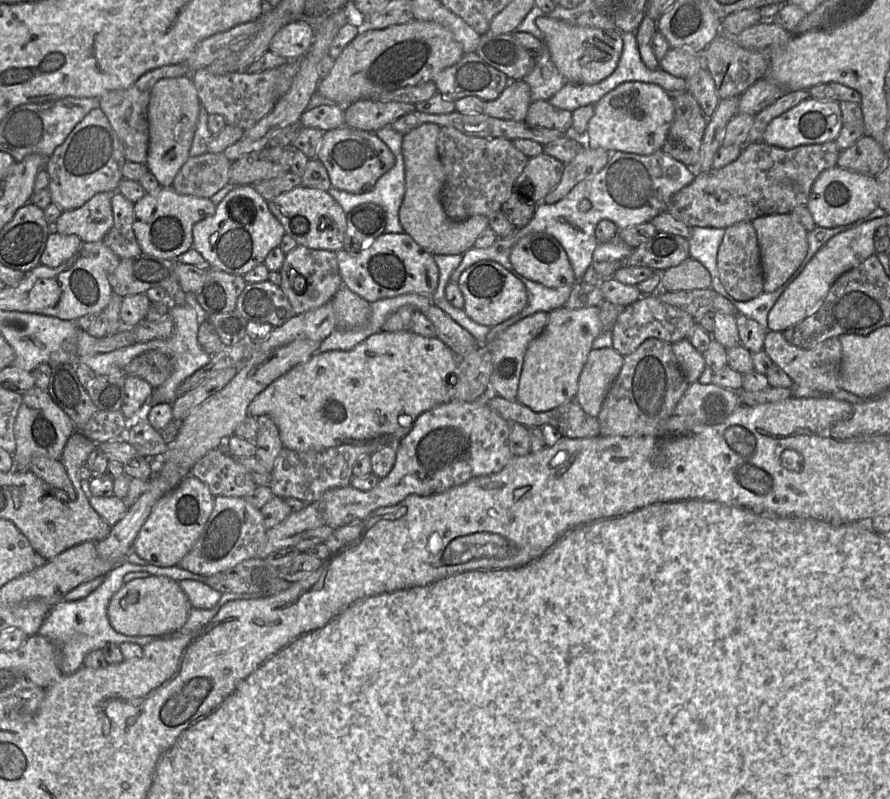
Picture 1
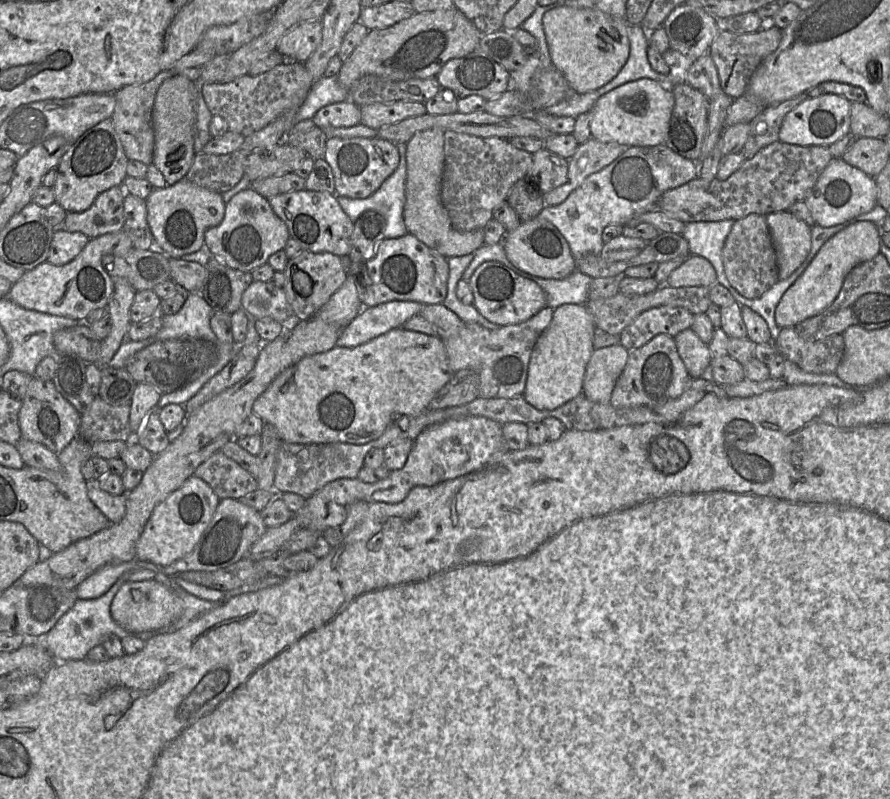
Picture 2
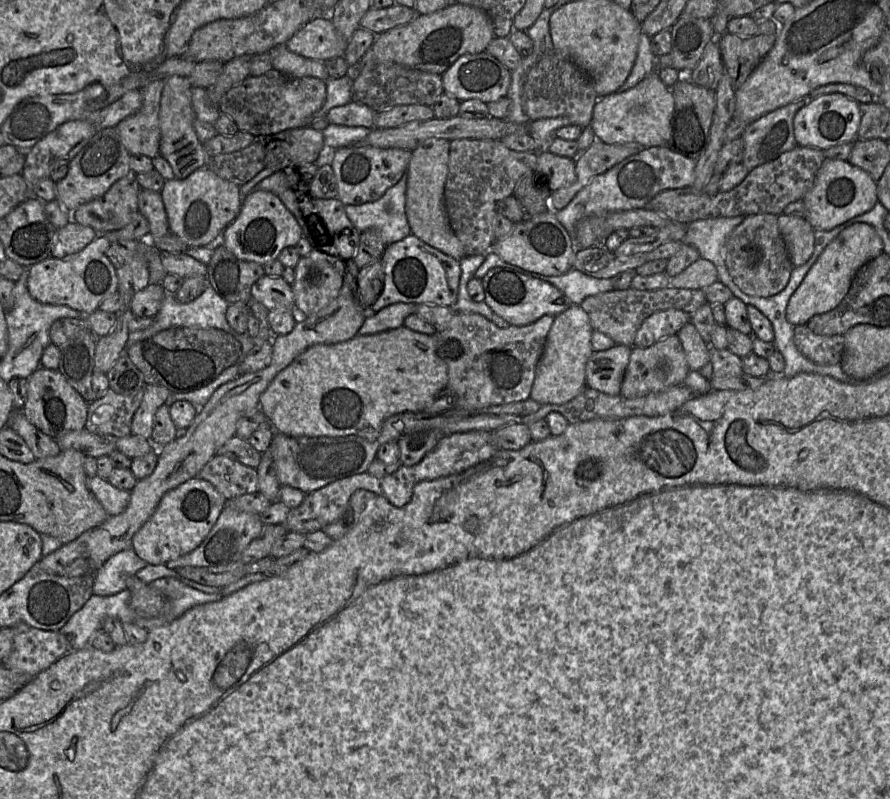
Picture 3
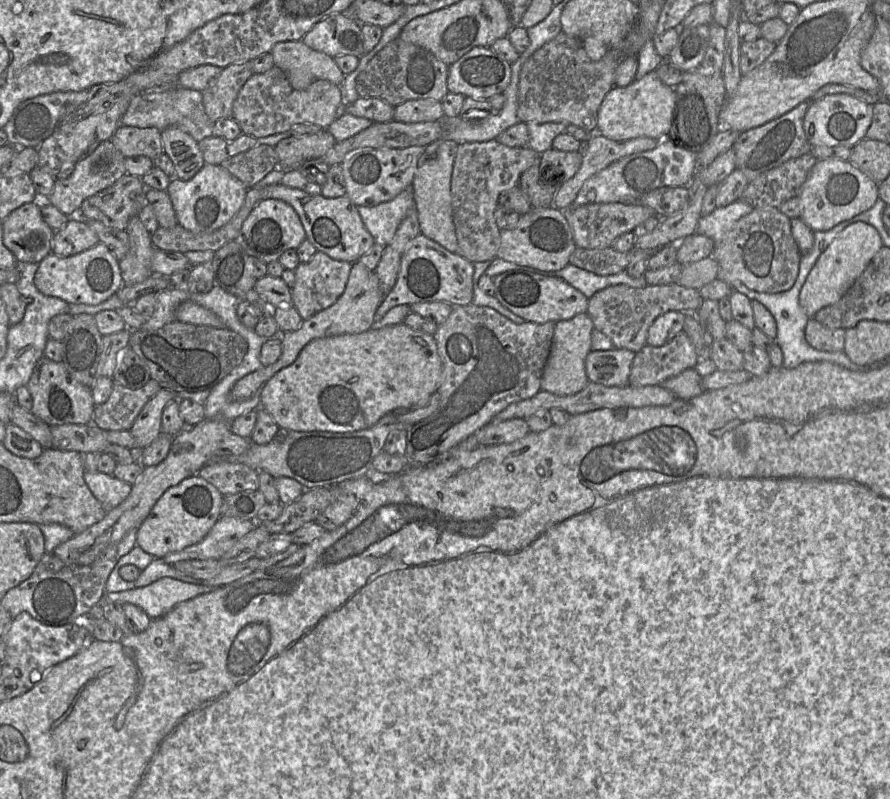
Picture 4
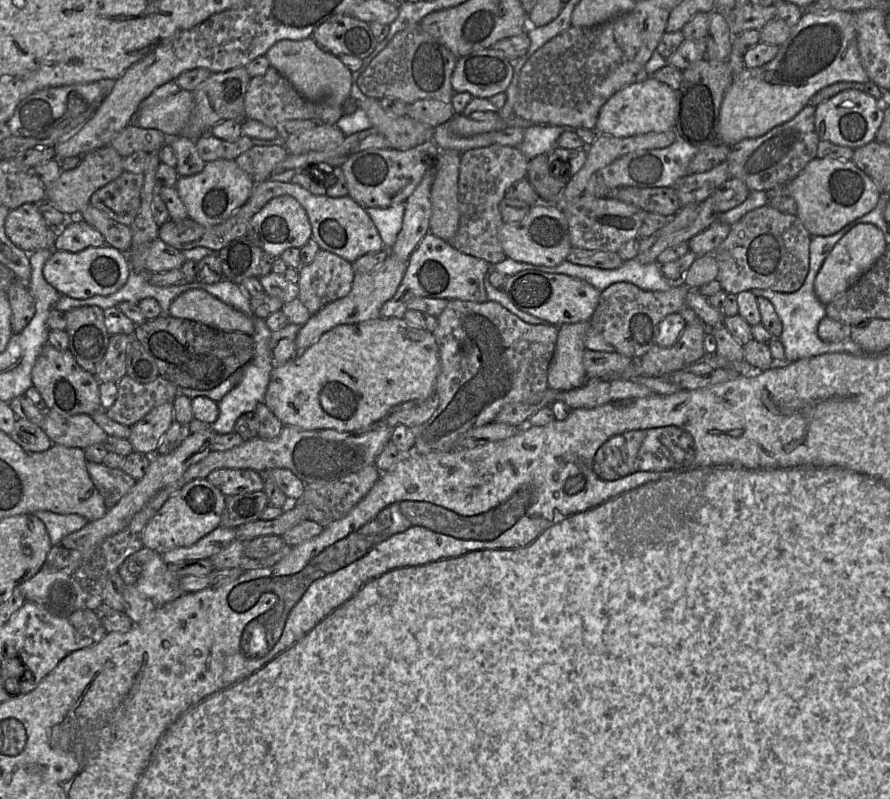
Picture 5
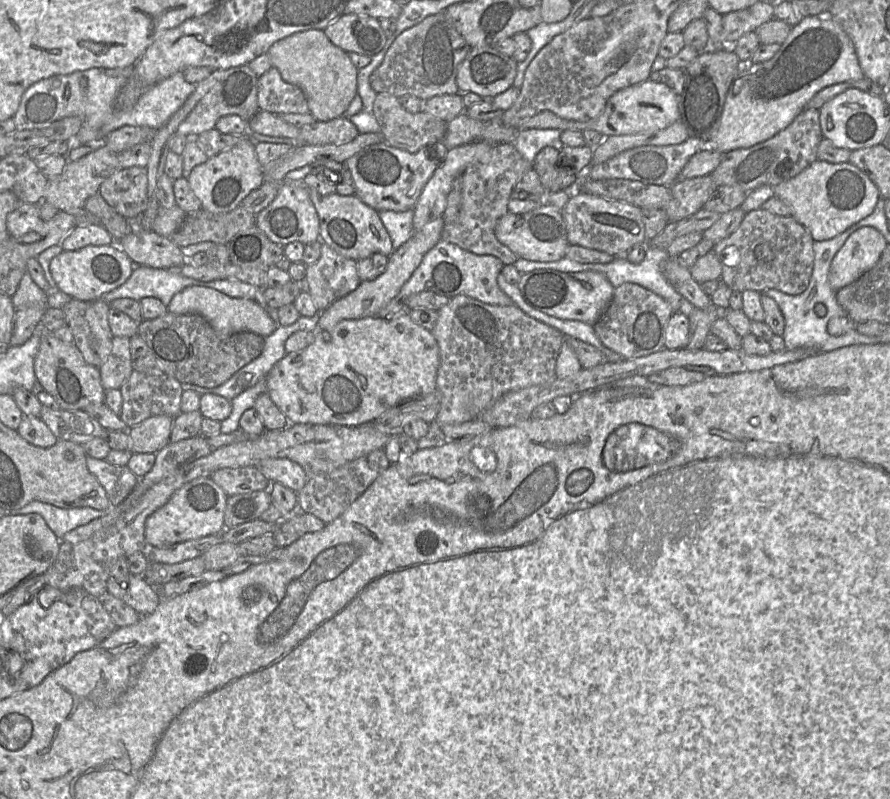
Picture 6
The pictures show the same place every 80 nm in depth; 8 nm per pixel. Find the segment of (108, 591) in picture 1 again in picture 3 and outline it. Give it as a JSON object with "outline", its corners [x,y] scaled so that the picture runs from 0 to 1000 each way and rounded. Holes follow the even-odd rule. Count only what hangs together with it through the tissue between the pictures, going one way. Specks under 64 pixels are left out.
{"outline":[[[144,737],[122,746],[103,745],[67,787],[76,797],[81,814],[98,810],[104,795],[115,787],[115,780],[120,772],[130,773],[137,781],[152,781],[157,771],[146,760],[146,746]]]}

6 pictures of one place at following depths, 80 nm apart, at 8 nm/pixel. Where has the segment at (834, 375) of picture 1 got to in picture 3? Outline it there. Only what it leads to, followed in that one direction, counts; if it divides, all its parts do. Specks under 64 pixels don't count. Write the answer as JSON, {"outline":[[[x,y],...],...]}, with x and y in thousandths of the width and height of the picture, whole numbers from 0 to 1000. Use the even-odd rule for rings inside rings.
{"outline":[[[906,406],[893,408],[892,428],[897,438],[920,457],[939,457],[948,439],[948,419],[918,419]]]}

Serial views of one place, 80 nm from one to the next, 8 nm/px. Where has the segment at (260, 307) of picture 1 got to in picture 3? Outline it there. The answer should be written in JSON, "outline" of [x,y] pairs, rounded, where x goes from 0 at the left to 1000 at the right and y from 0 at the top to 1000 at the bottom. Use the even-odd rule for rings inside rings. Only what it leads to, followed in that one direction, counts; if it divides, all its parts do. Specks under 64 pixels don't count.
{"outline":[[[297,344],[282,359],[282,372],[294,379],[302,390],[330,388],[330,370],[327,358],[316,347]]]}

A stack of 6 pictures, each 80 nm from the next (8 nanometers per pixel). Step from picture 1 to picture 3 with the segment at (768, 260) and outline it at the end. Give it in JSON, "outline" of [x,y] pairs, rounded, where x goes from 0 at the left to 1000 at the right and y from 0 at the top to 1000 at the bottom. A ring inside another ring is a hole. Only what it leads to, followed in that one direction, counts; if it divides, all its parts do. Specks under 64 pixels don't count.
{"outline":[[[874,269],[874,285],[891,334],[906,329],[915,313],[915,285],[904,274]]]}

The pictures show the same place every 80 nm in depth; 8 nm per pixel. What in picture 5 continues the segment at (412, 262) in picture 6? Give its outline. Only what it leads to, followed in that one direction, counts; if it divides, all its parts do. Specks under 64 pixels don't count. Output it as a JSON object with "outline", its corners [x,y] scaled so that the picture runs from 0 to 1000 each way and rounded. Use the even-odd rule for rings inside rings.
{"outline":[[[442,319],[421,338],[413,342],[400,342],[394,364],[385,373],[379,374],[351,393],[342,404],[331,422],[334,442],[348,434],[366,416],[384,406],[401,406],[427,397],[429,383],[444,369],[457,337],[457,327],[448,325]]]}

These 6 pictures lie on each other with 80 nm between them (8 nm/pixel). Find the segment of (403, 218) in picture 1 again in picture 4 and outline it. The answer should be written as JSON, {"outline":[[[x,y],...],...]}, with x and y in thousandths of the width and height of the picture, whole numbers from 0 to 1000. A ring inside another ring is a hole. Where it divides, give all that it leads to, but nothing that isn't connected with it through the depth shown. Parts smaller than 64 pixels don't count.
{"outline":[[[498,171],[482,180],[478,191],[472,196],[472,204],[463,228],[472,293],[493,304],[508,317],[515,314],[507,244],[507,223],[515,181],[509,175]]]}

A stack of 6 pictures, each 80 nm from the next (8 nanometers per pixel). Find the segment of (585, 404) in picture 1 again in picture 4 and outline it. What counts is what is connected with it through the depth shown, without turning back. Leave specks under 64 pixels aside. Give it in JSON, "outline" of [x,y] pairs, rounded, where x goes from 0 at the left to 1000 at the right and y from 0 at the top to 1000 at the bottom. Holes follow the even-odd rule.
{"outline":[[[698,436],[683,439],[663,439],[657,451],[662,478],[683,484],[700,484],[707,469],[713,442]]]}

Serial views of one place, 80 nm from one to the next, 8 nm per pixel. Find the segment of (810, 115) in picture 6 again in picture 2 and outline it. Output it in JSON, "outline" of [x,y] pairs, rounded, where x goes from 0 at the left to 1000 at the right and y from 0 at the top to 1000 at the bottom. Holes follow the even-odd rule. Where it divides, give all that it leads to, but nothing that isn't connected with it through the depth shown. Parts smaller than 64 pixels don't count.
{"outline":[[[907,116],[861,134],[842,155],[843,164],[834,191],[843,199],[856,185],[875,176],[875,164],[882,145],[906,124]]]}

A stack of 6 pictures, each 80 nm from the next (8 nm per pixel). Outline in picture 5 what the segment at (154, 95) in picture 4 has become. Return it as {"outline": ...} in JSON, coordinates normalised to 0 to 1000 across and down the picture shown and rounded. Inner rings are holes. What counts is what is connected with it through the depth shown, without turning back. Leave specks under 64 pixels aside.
{"outline":[[[202,111],[198,118],[172,133],[157,134],[146,151],[164,161],[178,161],[189,173],[201,169],[209,159],[218,134],[218,116]]]}

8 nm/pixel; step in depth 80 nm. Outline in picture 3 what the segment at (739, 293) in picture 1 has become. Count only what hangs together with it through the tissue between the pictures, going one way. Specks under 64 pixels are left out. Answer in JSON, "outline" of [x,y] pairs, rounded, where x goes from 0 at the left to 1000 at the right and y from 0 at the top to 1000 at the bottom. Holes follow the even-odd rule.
{"outline":[[[874,269],[838,270],[817,299],[815,330],[835,367],[860,373],[878,365],[884,358],[892,334],[874,285]]]}

